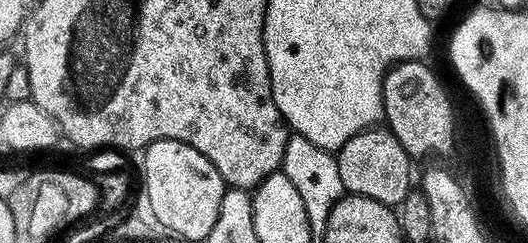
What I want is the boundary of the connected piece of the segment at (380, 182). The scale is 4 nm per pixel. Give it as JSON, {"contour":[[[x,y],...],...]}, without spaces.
{"contour":[[[380,127],[354,134],[335,154],[338,173],[345,190],[374,199],[389,207],[399,207],[410,190],[408,161],[410,154],[395,138]]]}

